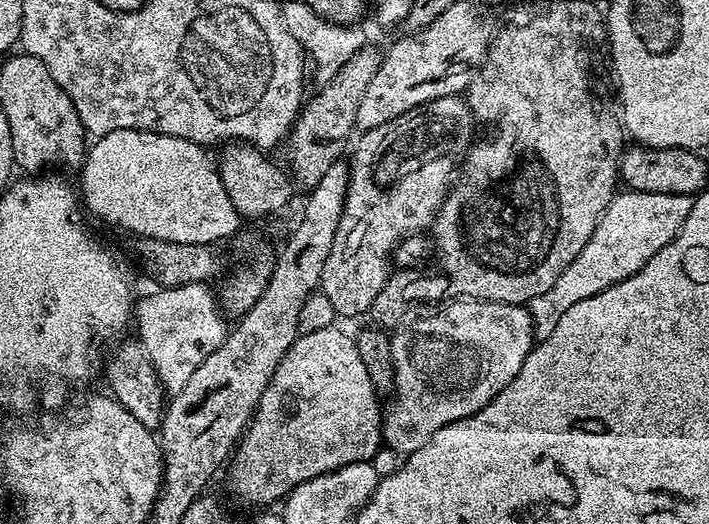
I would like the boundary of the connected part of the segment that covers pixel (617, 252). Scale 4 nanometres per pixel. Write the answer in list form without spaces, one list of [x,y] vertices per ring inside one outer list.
[[[617,191],[616,197],[606,206],[594,234],[590,234],[590,242],[582,246],[582,254],[562,270],[558,282],[546,290],[546,294],[538,294],[538,298],[529,300],[526,307],[532,316],[532,331],[537,341],[542,341],[558,326],[558,318],[574,306],[574,302],[582,302],[582,298],[594,298],[594,294],[602,294],[610,286],[630,278],[638,270],[662,250],[676,237],[682,222],[692,209],[693,197],[682,194],[654,194],[653,192]]]

